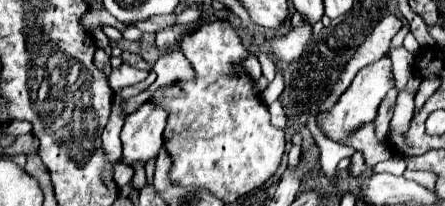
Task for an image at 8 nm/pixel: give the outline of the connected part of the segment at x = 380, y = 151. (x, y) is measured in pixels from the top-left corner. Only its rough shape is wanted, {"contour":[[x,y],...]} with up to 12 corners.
{"contour":[[374,122],[360,125],[344,145],[360,151],[368,167],[392,157],[376,139]]}

